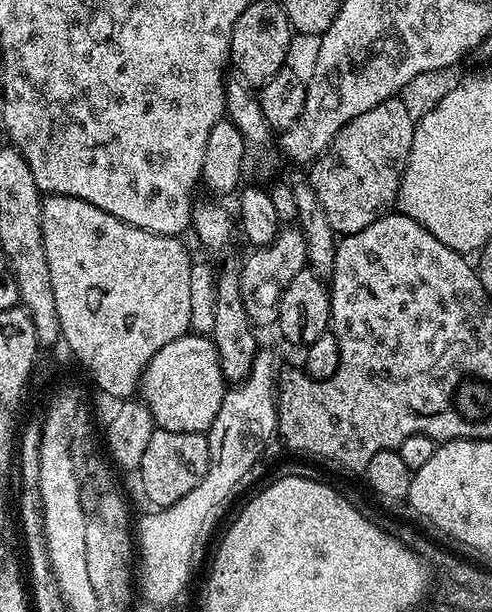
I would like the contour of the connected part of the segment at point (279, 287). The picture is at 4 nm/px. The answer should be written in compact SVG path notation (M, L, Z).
M289 225L278 231L275 241L250 252L245 264L239 267L243 309L247 309L247 317L253 320L258 328L272 328L277 322L277 306L281 300L281 291L287 289L287 285L291 285L291 277L295 277L295 273L306 270L309 262L307 241L300 226Z

